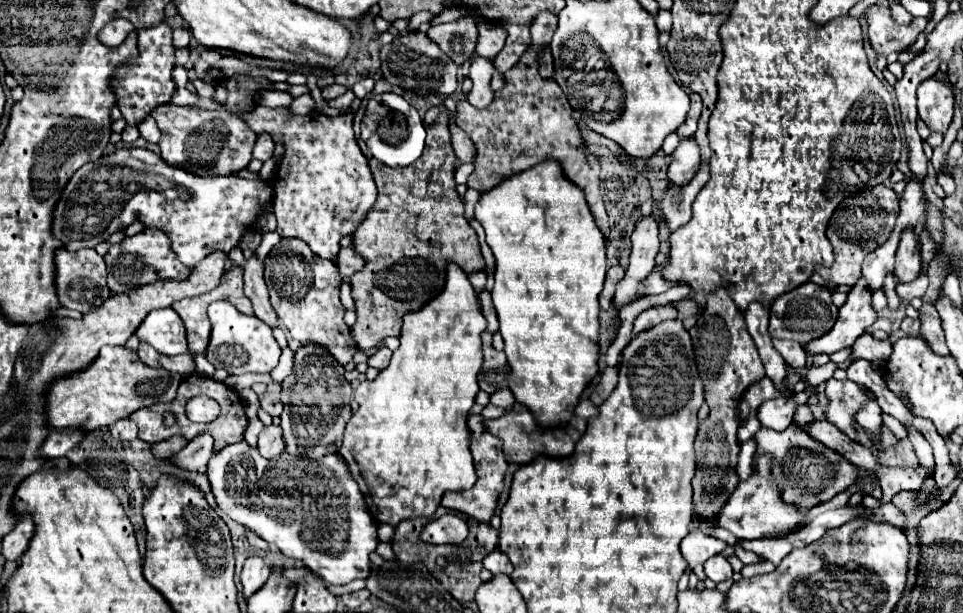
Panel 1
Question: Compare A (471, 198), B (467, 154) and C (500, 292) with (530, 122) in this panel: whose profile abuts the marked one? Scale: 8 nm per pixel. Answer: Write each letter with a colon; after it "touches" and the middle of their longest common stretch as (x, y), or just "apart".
A: touches (475, 189)
B: touches (469, 139)
C: touches (566, 178)

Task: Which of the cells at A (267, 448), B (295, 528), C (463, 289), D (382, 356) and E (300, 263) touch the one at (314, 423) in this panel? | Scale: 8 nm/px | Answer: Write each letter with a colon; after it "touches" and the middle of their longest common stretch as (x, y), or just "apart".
A: touches (282, 436)
B: touches (307, 458)
C: touches (343, 432)
D: apart
E: touches (326, 350)

